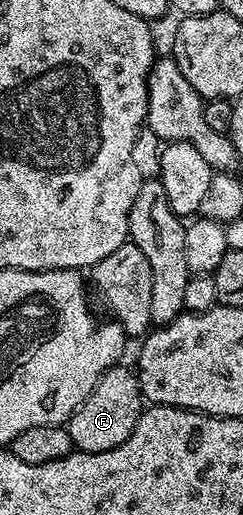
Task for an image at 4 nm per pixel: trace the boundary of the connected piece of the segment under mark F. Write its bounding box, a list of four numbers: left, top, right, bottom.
[67,363,143,453]

